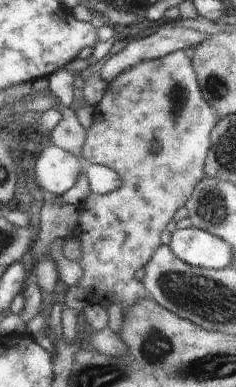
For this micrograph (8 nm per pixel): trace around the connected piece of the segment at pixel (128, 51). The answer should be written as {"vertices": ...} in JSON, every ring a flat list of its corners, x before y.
{"vertices":[[175,21,166,22,155,32,146,37,137,38,120,52,108,56,105,65,100,70,100,78,106,80,108,84,118,74,122,74,124,70,128,70,140,62,160,58,160,56,176,50,197,47,206,38,208,35,204,32,194,29,186,30,186,28,178,26]]}

